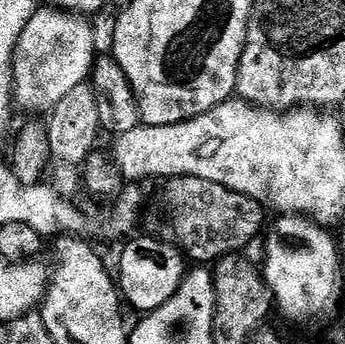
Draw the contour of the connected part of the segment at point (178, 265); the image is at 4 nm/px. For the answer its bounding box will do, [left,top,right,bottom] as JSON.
[118,236,188,314]

